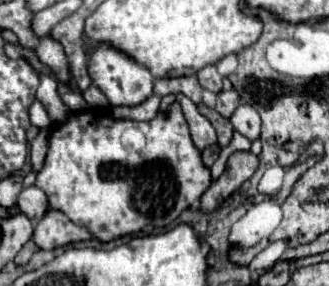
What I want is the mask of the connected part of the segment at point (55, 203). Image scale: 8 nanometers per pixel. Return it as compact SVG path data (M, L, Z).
M175 101L151 121L113 119L109 111L107 117L97 111L71 113L65 121L51 125L47 157L43 169L37 173L35 185L45 191L53 209L63 211L73 223L87 227L99 241L111 241L143 231L147 225L153 225L153 229L169 227L211 185L211 169L203 163L201 151L193 145L187 119Z

